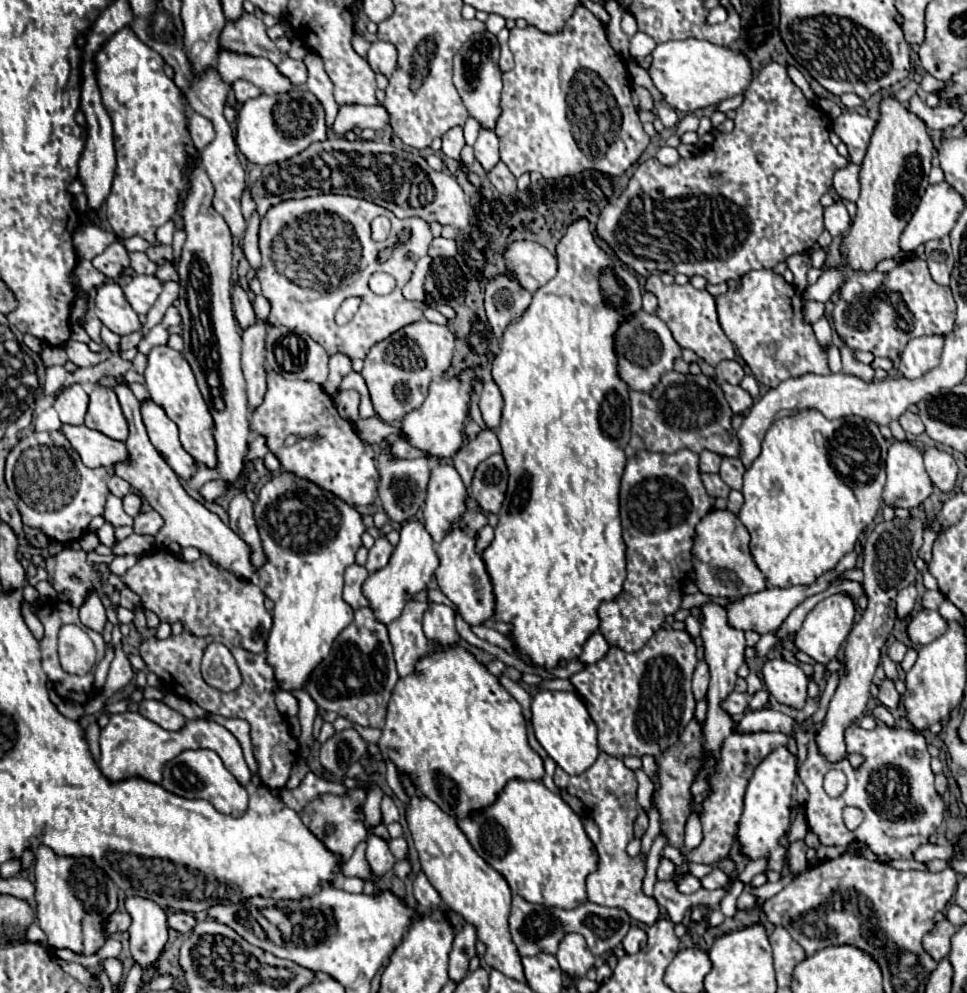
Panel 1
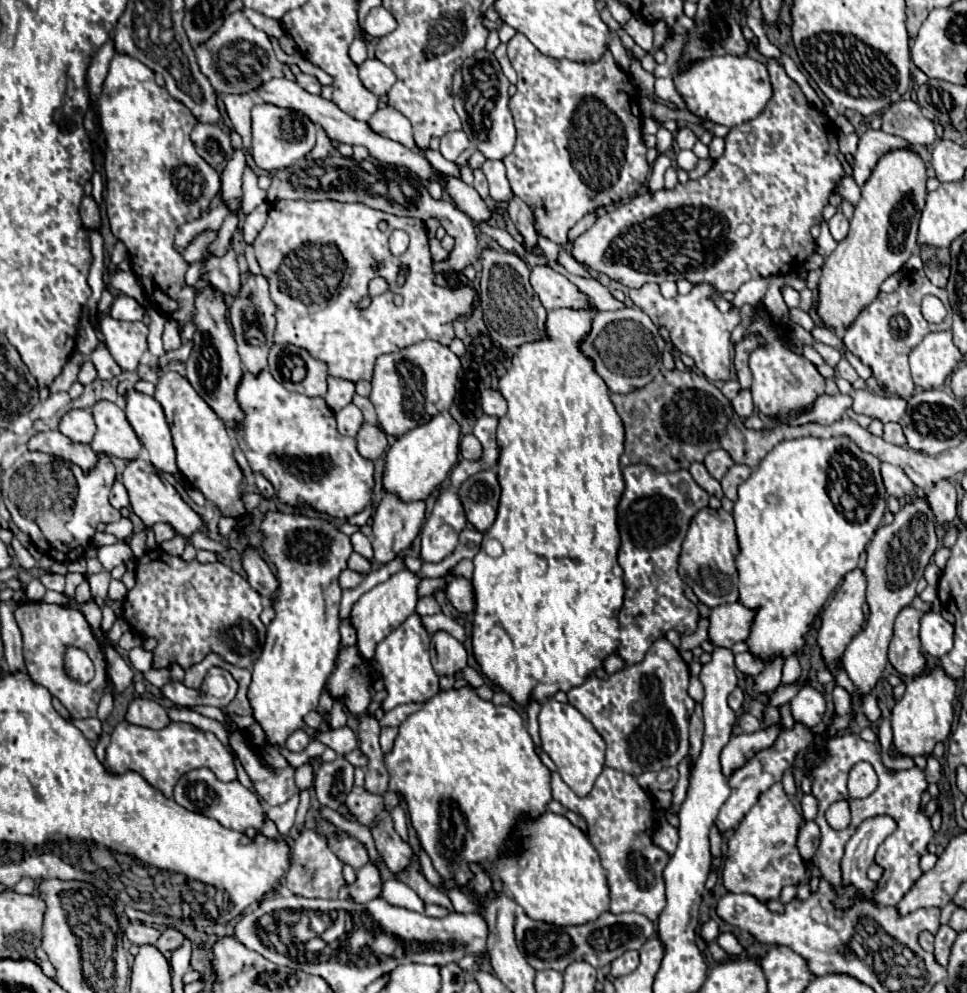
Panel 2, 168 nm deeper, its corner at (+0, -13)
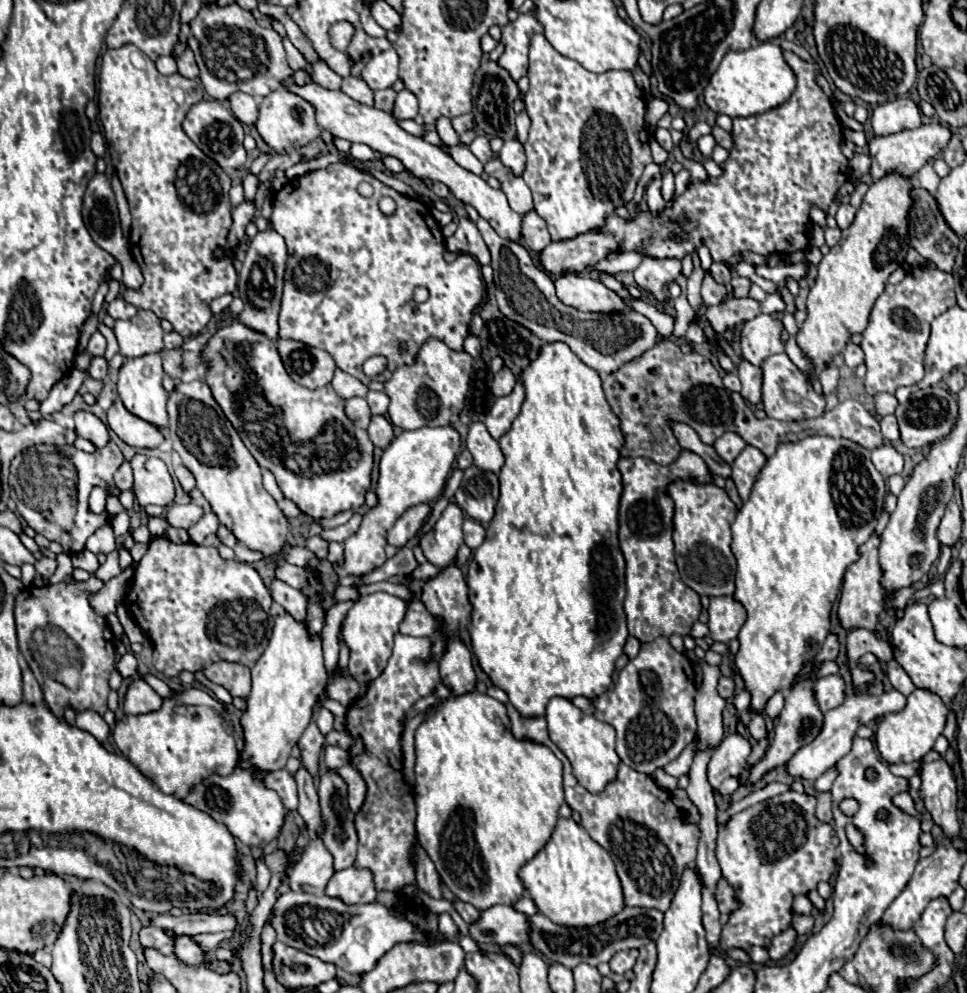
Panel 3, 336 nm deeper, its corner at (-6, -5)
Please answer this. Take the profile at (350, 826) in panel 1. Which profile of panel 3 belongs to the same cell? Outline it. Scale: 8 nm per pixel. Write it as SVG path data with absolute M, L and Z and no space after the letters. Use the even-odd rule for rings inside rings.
M314 837L300 853L300 859L288 871L290 889L324 895L324 889L334 873L336 869L332 867L332 855L328 855L324 841L320 837Z

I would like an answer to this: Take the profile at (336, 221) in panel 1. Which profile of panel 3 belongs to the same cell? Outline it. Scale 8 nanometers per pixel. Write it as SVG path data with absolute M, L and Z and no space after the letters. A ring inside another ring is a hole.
M334 163L326 169L290 179L274 195L270 225L284 237L288 247L284 297L278 321L280 339L294 339L310 347L324 349L332 355L336 367L354 375L364 385L378 379L368 377L362 371L364 361L374 355L384 355L388 361L386 371L392 373L398 365L410 365L428 337L438 337L450 349L462 351L472 311L482 301L486 287L480 265L474 257L458 255L452 263L444 261L444 237L440 225L422 201L400 195L392 187L350 165ZM362 181L374 187L372 197L362 197L358 193L358 185ZM384 195L392 197L398 205L392 217L384 217L378 209L378 201ZM414 287L426 287L430 291L426 303L412 301Z

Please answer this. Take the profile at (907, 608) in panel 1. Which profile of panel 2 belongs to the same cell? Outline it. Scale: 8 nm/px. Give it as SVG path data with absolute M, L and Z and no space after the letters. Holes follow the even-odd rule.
M904 607L894 621L894 635L888 647L890 665L904 677L916 677L926 669L926 657L918 639L922 613Z

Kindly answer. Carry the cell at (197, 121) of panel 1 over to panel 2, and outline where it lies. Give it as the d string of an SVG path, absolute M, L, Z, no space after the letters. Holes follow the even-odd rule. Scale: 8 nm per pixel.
M196 123L192 129L192 143L196 153L214 169L222 169L232 153L230 135L212 123Z

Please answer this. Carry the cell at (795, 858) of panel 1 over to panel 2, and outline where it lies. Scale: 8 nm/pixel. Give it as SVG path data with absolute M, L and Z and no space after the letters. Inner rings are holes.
M806 821L798 835L798 849L800 849L802 859L810 861L818 849L818 845L820 845L820 827L816 825L816 821Z

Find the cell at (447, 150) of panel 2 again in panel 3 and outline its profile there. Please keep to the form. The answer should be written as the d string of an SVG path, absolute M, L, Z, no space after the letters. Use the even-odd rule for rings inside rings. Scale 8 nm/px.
M458 115L458 117L454 117L454 119L452 119L452 125L454 125L454 129L456 129L458 135L462 135L464 131L470 131L470 129L474 127L470 115Z

